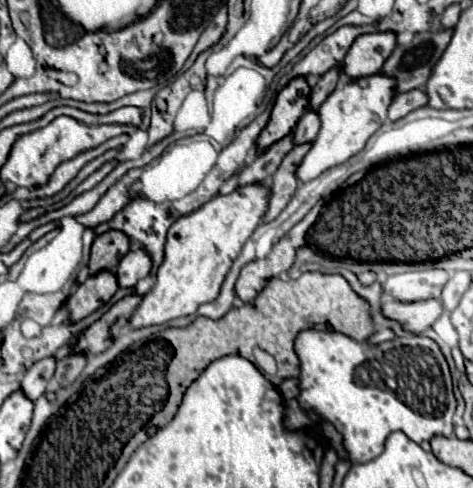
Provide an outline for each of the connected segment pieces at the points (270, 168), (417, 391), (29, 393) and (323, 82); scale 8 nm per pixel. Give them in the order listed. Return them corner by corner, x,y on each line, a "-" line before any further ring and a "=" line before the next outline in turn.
286,136
284,140
278,140
264,152
264,156
258,156
248,168
244,168
238,176
238,186
248,186
248,184
258,184
264,186
280,166
282,158
292,150
292,136
=
310,328
296,336
294,350
300,358
300,408
306,412
314,410
342,434
342,446
352,464
364,464
376,458
384,450
386,436
394,430
404,432
416,444
422,440
432,440
434,436
454,436
452,416
456,410
456,398
452,392
452,378
448,362
434,340
412,334
406,338
394,338
392,342
368,344
356,342
342,332
=
48,358
48,360
40,360
36,362
26,374
24,374
24,380
20,384
22,392
26,394
26,398
30,398
32,402
36,402
48,388
48,382
50,378
54,376
54,366
56,366
56,360
54,358
=
332,68
332,72
326,72
324,76
320,76
320,80
318,80
318,84
312,88
312,96
310,96
310,104
308,104
308,108
310,110
318,110
320,108
320,104
332,94
332,90
336,88
336,84
338,84
338,80
340,80
340,68

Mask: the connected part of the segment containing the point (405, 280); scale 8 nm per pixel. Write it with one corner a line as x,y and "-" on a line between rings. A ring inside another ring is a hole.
424,270
424,272
404,272
392,274
382,286
384,292
402,302
426,300
440,296
444,284
448,282
446,270

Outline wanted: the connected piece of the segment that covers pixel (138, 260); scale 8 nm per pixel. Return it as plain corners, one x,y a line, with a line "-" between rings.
140,248
130,250
116,268
116,280
120,288
134,288
136,282
150,272
150,260
140,252

